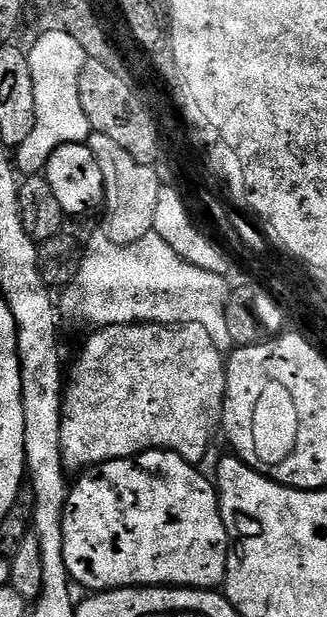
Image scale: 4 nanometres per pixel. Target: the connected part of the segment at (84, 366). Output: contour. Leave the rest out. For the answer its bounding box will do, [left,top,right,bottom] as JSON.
[61,323,227,471]

